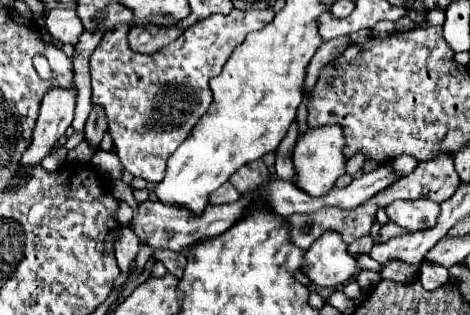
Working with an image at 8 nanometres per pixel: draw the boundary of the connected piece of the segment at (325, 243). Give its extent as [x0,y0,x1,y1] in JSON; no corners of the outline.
[303,230,357,286]

